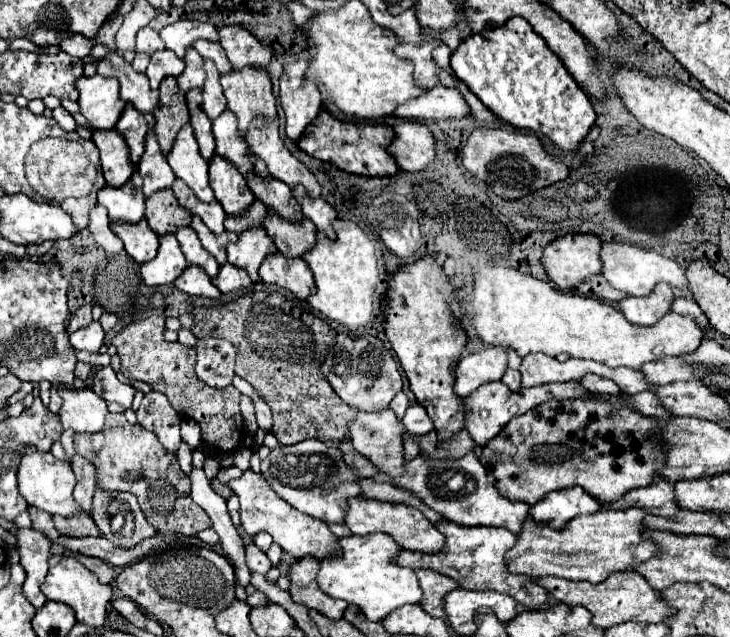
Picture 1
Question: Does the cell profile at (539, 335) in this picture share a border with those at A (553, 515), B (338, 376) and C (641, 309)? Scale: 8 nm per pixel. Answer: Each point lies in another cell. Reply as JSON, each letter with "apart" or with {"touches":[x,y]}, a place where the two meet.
{"A":"apart","B":"apart","C":{"touches":[641,325]}}

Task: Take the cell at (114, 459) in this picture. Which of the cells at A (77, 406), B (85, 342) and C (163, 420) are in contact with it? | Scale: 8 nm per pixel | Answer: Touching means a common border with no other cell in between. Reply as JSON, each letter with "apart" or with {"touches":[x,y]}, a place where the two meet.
{"A":{"touches":[96,431]},"B":"apart","C":{"touches":[156,438]}}

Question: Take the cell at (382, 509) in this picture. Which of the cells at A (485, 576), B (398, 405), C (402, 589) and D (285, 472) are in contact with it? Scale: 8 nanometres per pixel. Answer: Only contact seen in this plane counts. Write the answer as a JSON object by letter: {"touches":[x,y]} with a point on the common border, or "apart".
{"A":{"touches":[430,553]},"B":"apart","C":{"touches":[383,533]},"D":{"touches":[348,506]}}

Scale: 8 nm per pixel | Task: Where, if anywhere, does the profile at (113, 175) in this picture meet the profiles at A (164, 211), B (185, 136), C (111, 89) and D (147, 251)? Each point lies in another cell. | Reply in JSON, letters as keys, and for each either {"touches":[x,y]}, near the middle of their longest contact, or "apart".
{"A":"apart","B":"apart","C":{"touches":[104,129]},"D":"apart"}

